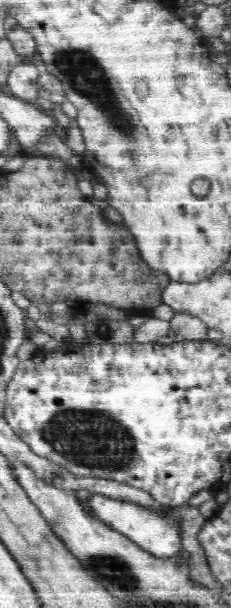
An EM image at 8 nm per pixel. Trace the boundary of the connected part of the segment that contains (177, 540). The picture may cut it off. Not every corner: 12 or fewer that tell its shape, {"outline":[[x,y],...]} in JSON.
{"outline":[[89,498],[91,514],[157,558],[182,550],[177,519]]}

